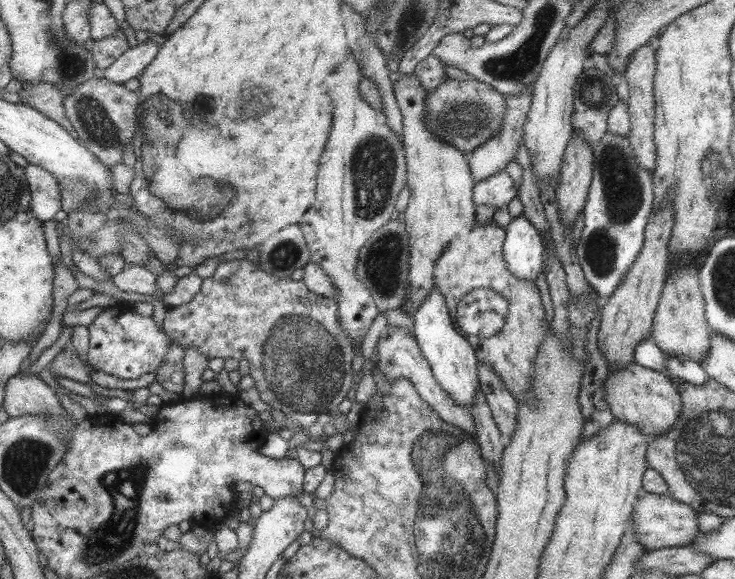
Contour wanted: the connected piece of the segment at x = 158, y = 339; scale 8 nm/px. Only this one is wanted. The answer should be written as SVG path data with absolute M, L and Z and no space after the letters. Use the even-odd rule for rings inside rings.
M118 303L114 307L97 310L93 324L88 326L90 347L87 355L91 369L102 370L106 374L136 380L148 372L154 372L166 358L167 352L175 343L160 330L151 316L141 316L128 305Z

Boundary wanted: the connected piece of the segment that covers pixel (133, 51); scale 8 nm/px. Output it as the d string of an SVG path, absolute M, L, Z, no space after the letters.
M147 39L138 43L135 47L130 47L122 53L114 65L104 71L100 71L100 78L108 79L116 84L124 84L130 78L139 78L154 60L160 50L160 45L152 39Z

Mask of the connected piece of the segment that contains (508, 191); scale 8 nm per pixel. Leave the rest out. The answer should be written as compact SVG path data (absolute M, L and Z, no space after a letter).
M505 168L487 179L479 180L474 185L474 202L476 206L490 205L495 210L508 206L509 202L516 198L518 194L514 182Z

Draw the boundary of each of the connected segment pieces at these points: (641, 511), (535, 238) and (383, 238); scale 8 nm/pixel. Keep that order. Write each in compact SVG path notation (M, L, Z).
M646 493L636 502L633 508L633 525L631 530L635 532L640 545L648 550L660 550L662 548L676 548L676 546L690 545L690 542L700 533L697 525L698 512L686 503L678 502L670 494Z
M524 214L512 217L504 244L504 258L518 280L536 282L544 269L545 245L542 234Z
M399 219L387 222L380 227L368 241L362 245L361 252L358 253L357 276L366 289L373 296L374 303L378 306L378 311L400 309L406 302L406 290L409 286L410 274L410 246L409 232L405 222Z

